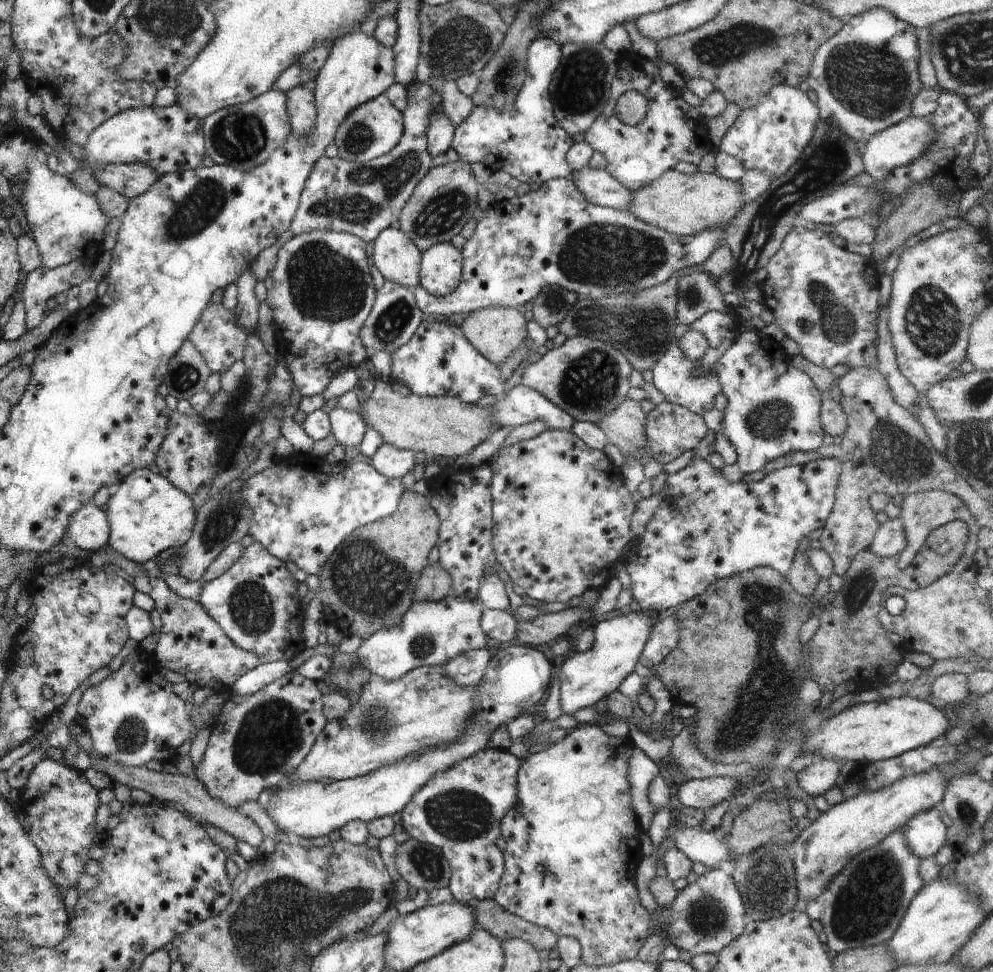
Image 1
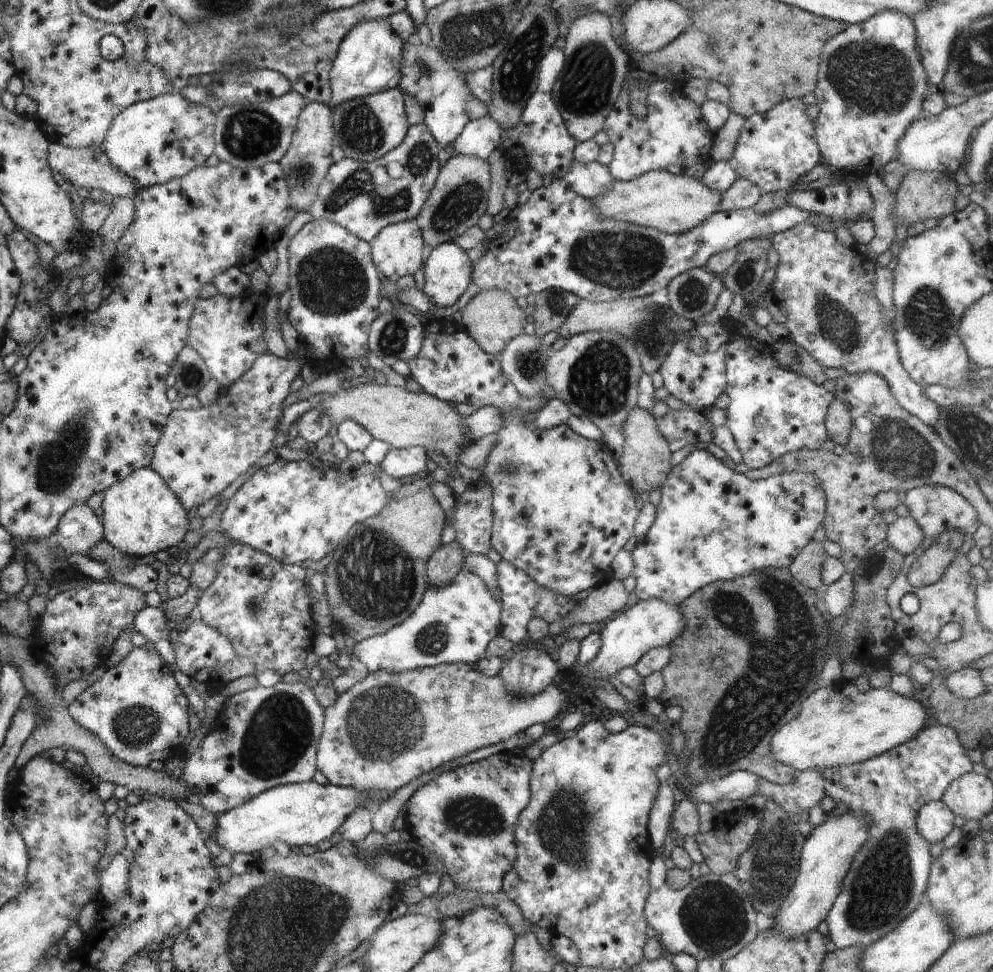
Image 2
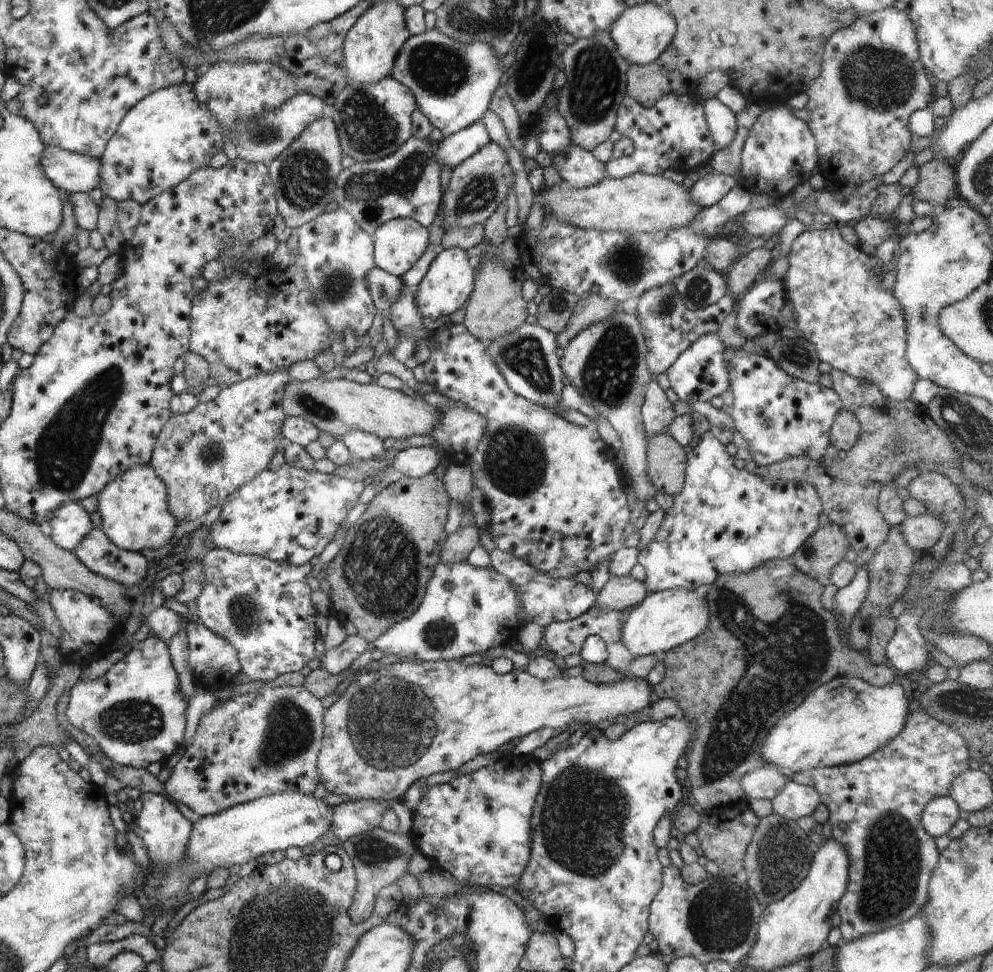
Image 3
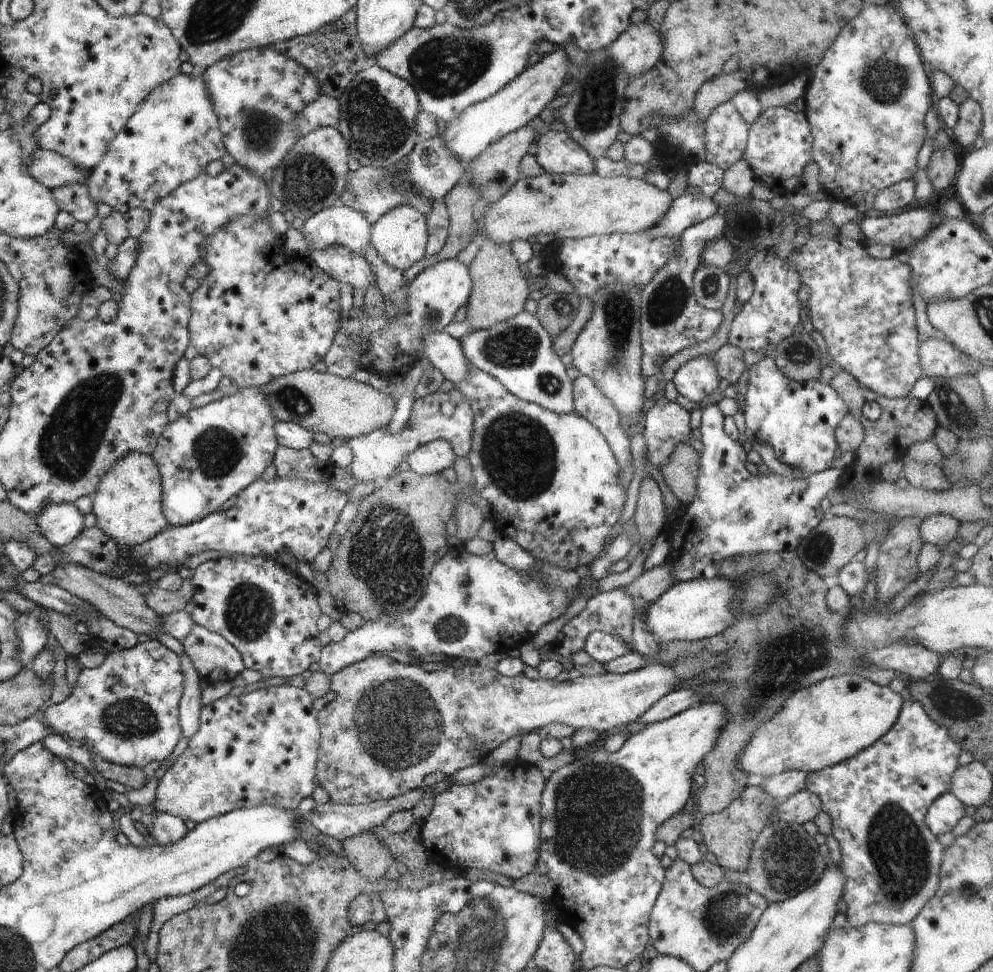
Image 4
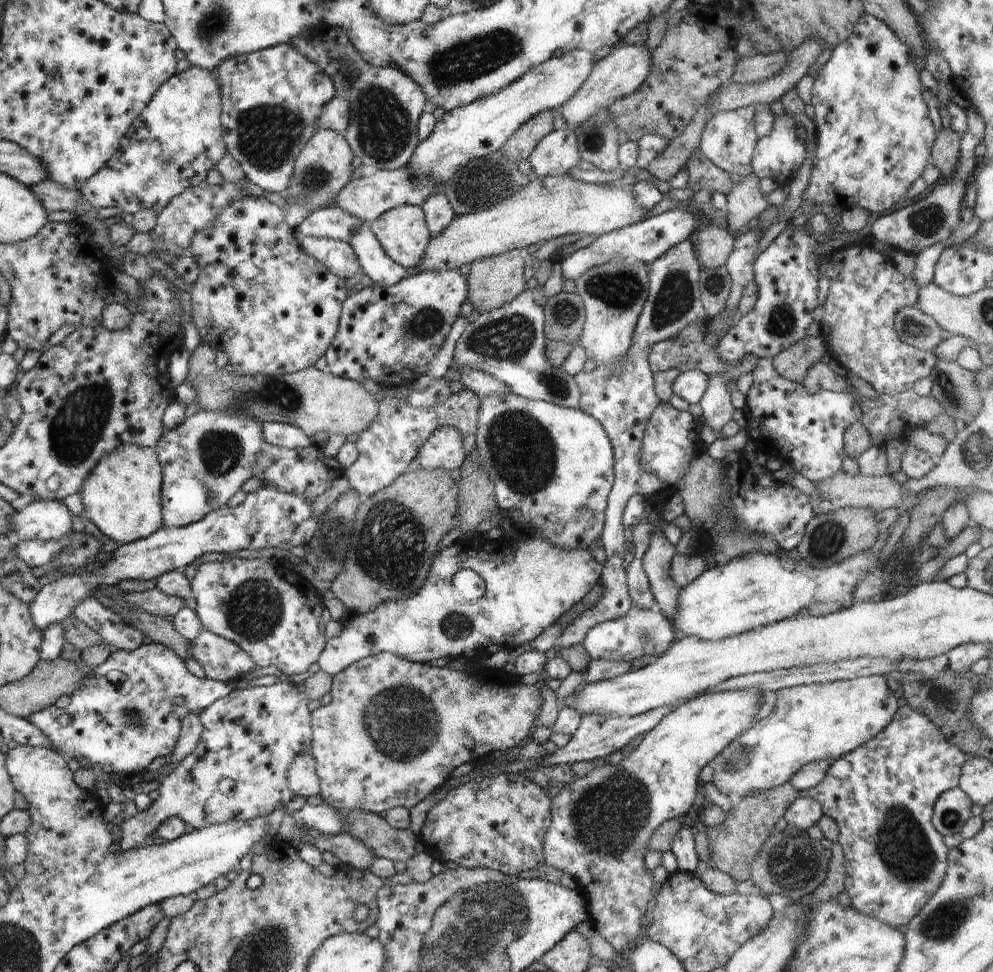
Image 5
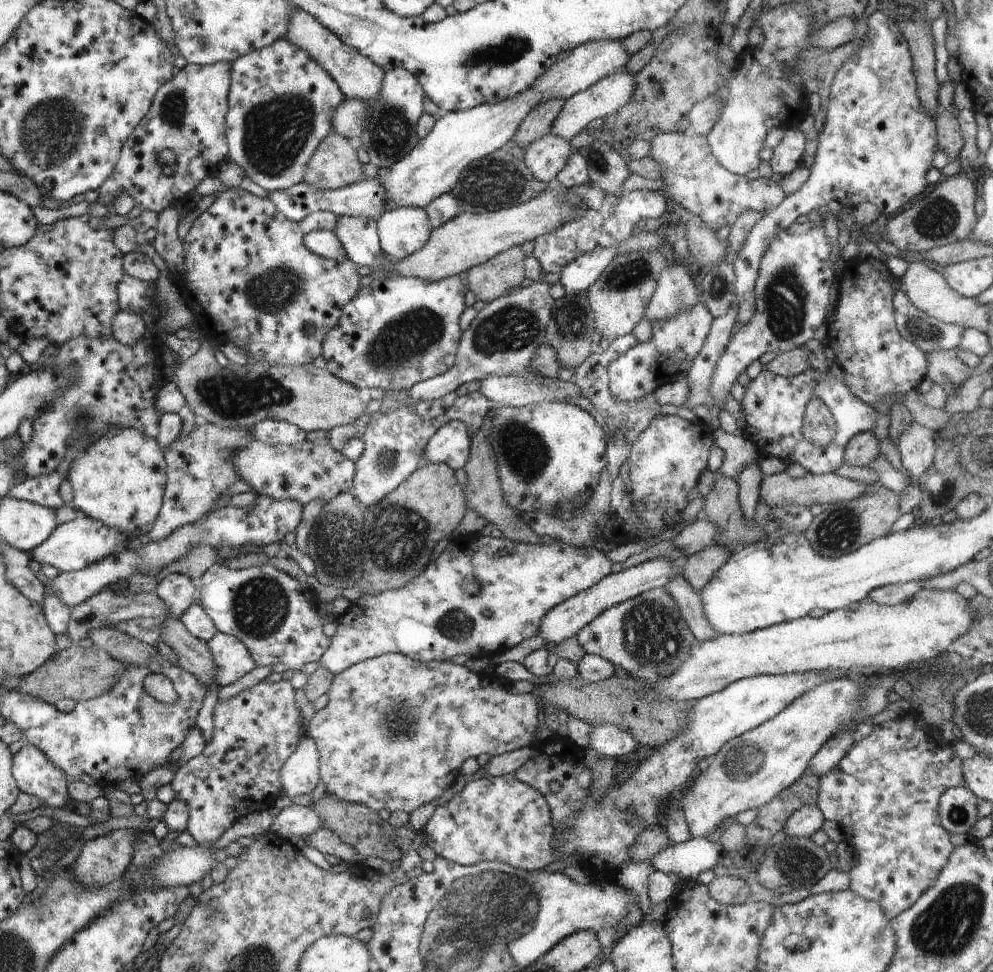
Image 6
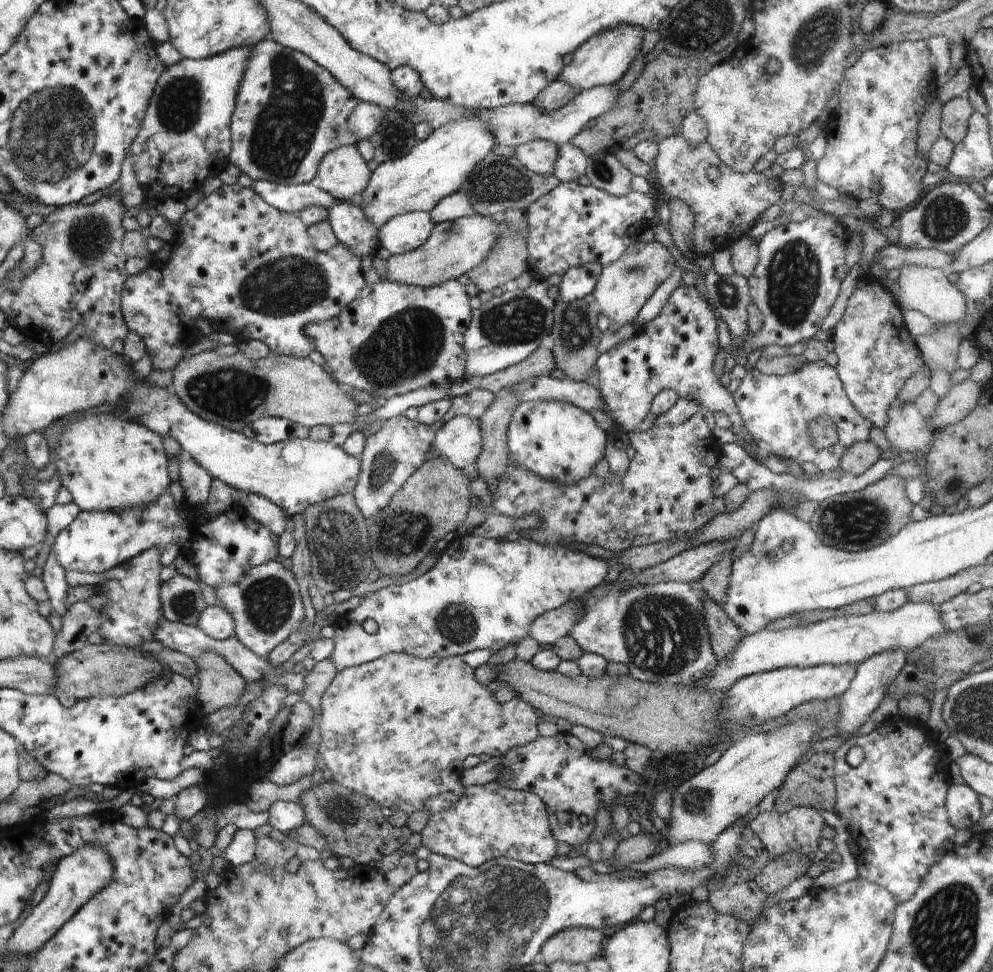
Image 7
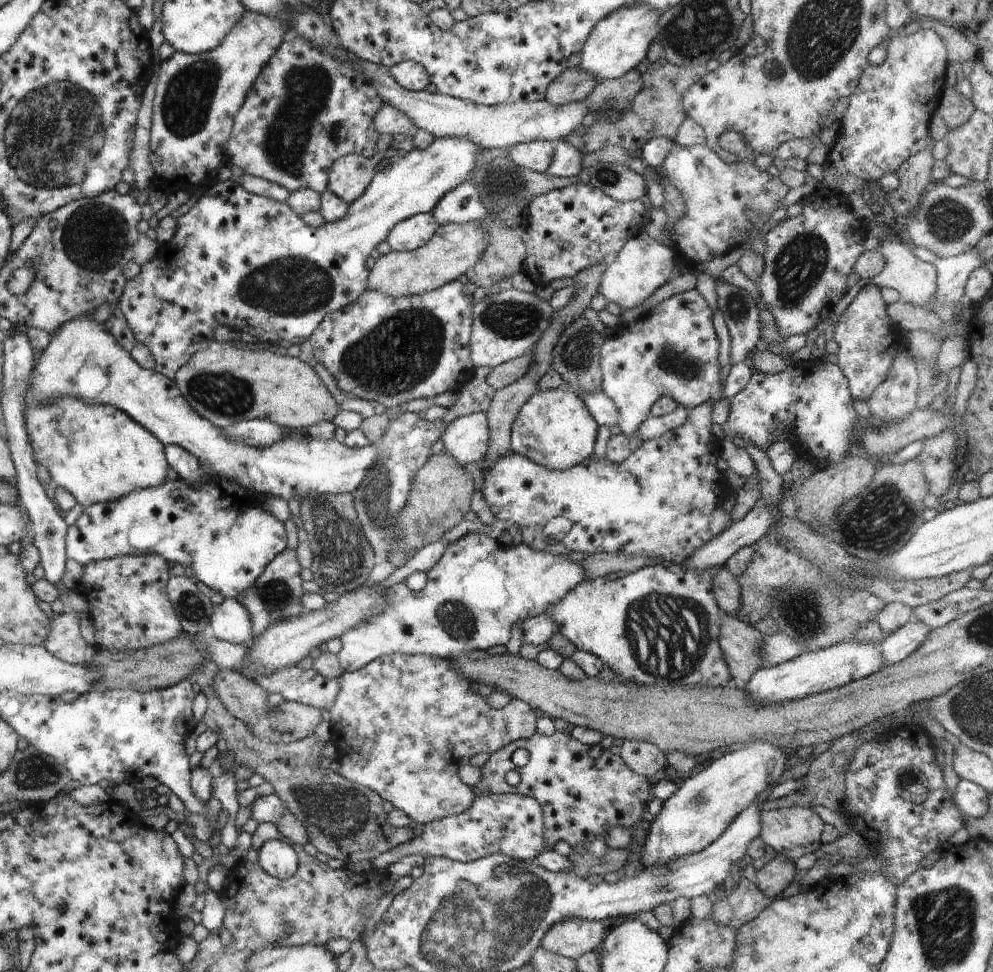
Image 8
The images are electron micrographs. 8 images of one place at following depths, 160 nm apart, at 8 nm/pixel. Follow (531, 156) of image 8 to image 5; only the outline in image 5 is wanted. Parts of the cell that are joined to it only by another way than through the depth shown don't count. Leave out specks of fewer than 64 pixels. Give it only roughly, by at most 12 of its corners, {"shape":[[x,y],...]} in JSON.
{"shape":[[553,130],[528,158],[533,173],[561,177],[581,159],[577,136]]}

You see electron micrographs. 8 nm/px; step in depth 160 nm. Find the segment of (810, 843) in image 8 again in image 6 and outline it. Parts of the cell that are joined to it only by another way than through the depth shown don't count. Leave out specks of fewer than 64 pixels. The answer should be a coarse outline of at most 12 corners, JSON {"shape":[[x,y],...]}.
{"shape":[[817,804],[786,820],[786,838],[811,838],[825,821]]}

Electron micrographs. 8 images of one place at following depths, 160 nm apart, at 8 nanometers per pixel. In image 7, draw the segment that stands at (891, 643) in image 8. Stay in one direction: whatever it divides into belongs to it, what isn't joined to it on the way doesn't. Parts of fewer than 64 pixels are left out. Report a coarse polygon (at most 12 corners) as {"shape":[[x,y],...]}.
{"shape":[[906,652],[868,657],[840,695],[837,736],[856,731],[886,696]]}

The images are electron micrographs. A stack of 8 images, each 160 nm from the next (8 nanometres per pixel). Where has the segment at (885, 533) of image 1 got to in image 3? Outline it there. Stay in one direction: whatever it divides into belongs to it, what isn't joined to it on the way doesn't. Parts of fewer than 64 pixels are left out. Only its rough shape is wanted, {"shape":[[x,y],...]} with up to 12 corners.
{"shape":[[929,512],[900,525],[908,546],[920,554],[942,536]]}

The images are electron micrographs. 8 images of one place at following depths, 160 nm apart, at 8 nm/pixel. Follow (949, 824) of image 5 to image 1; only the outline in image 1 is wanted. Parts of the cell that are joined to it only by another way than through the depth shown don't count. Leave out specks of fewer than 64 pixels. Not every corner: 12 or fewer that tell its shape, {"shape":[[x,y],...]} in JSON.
{"shape":[[941,806],[915,814],[902,828],[921,859],[947,842]]}

